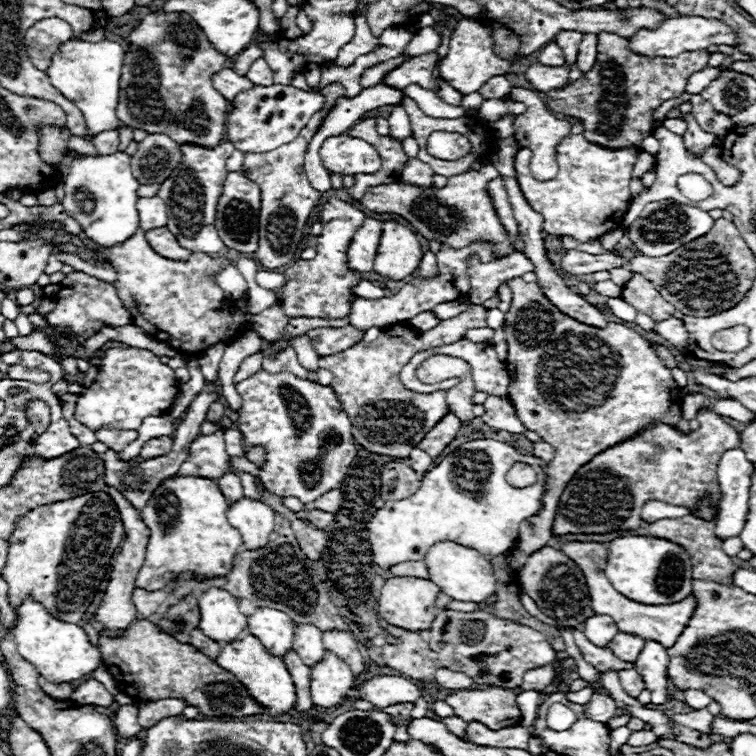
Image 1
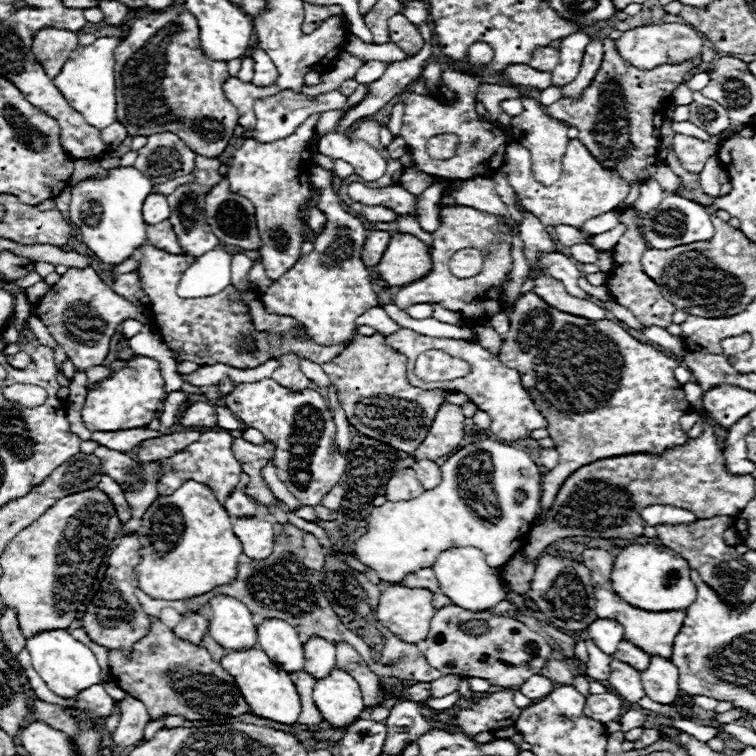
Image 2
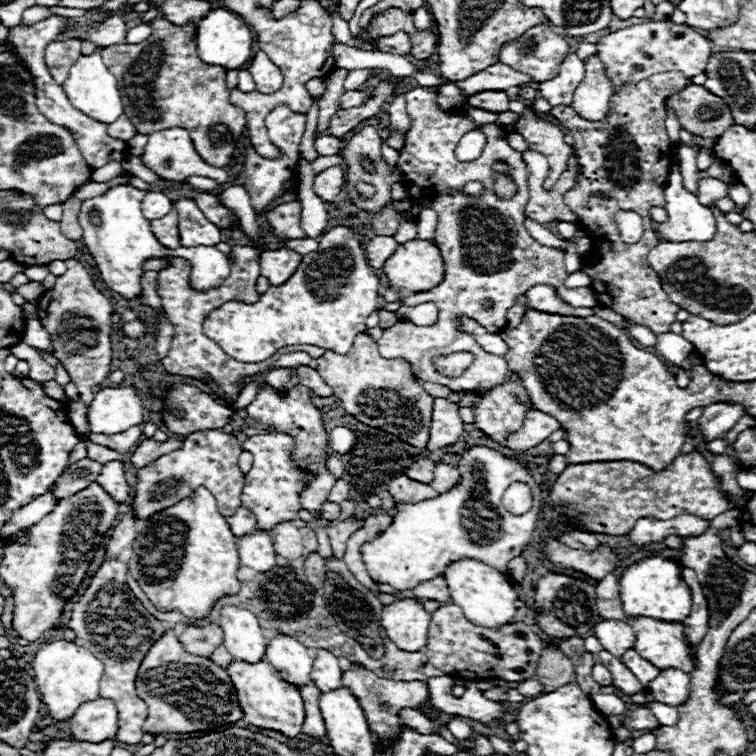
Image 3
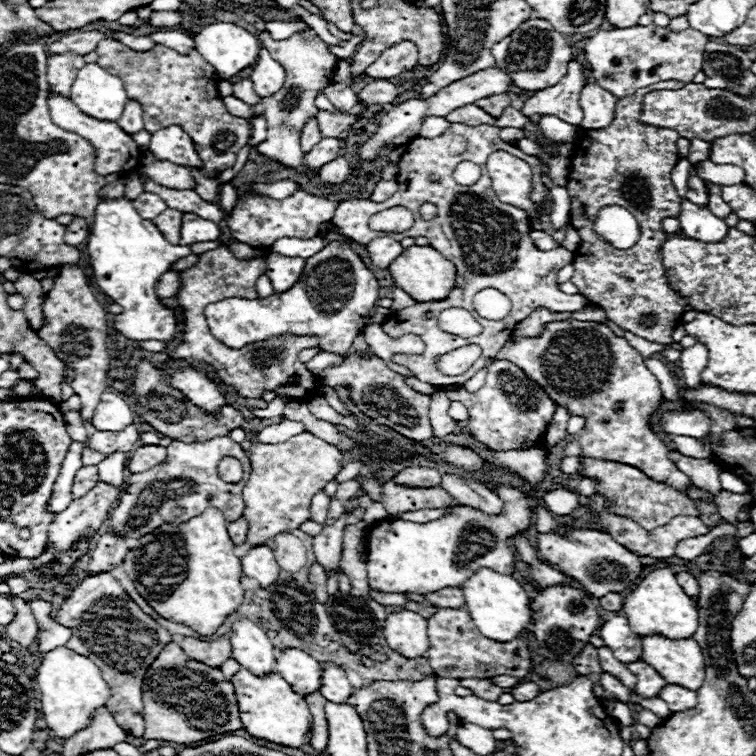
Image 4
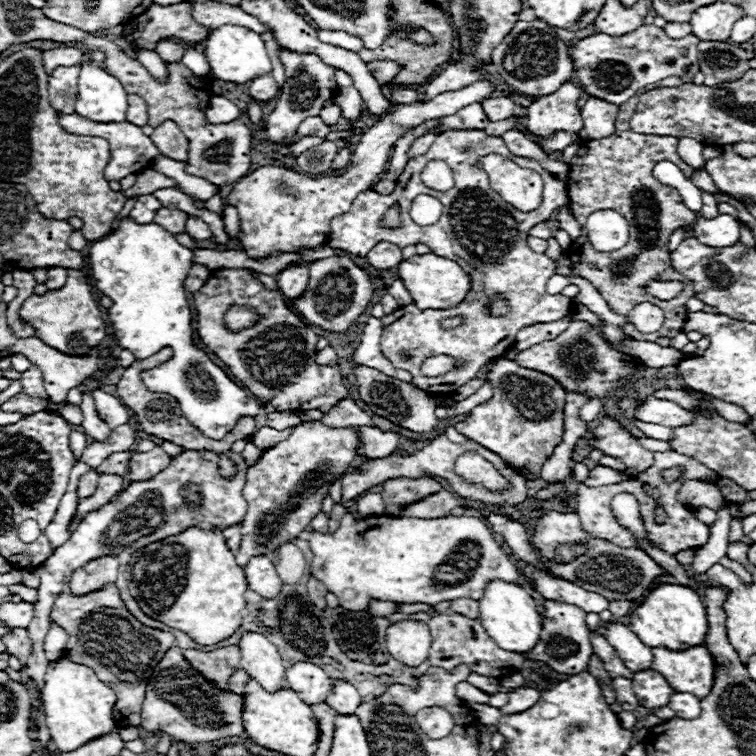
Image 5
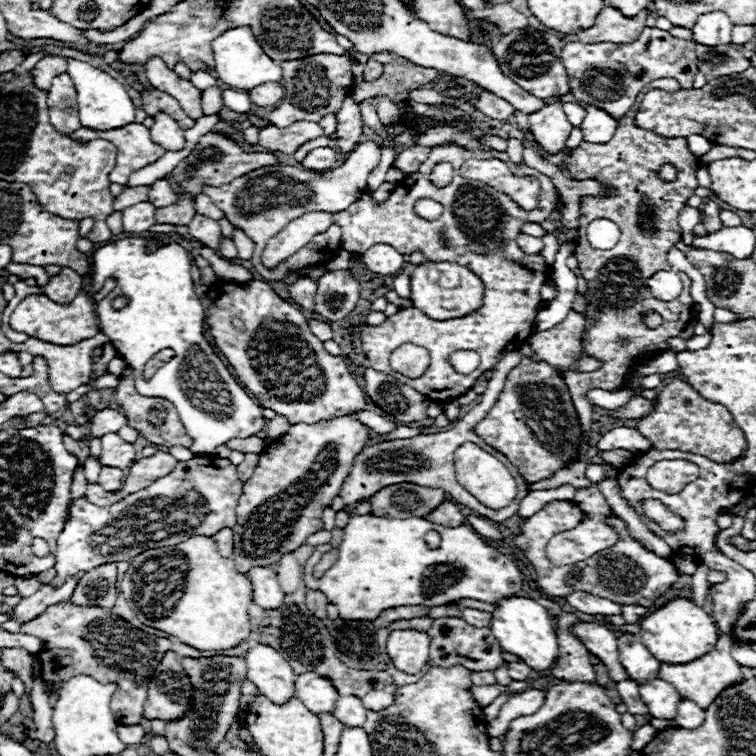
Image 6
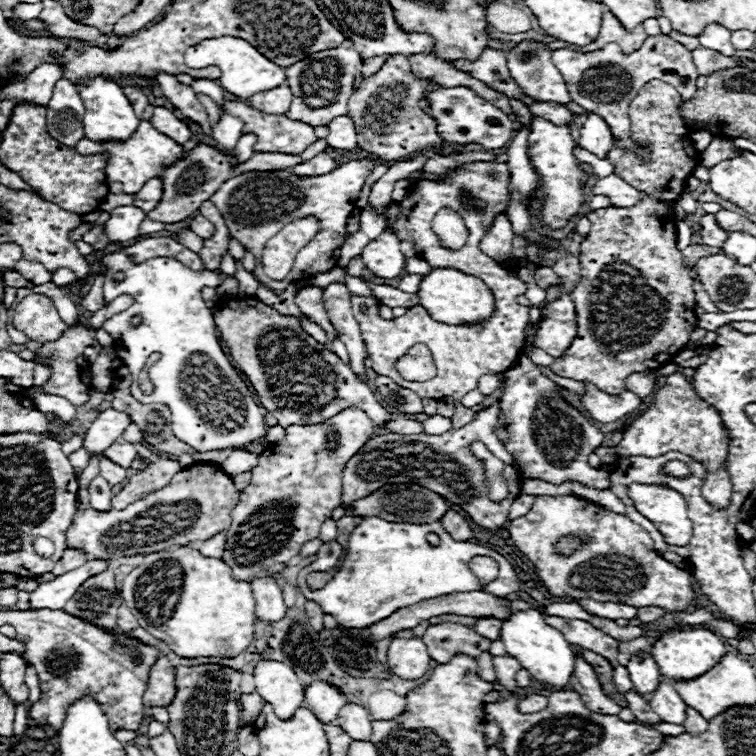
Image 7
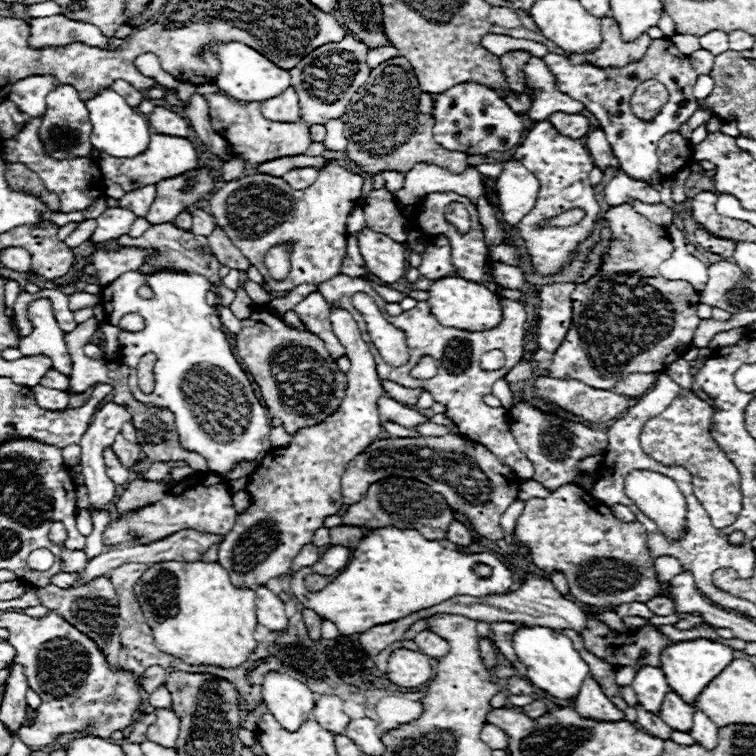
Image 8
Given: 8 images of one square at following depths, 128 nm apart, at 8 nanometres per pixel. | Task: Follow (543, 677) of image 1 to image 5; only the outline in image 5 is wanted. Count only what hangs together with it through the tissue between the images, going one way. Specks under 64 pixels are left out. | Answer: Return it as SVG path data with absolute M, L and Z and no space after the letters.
M516 688L514 692L510 692L510 702L506 706L502 706L500 710L504 710L504 714L524 712L538 700L540 700L540 692L536 688Z

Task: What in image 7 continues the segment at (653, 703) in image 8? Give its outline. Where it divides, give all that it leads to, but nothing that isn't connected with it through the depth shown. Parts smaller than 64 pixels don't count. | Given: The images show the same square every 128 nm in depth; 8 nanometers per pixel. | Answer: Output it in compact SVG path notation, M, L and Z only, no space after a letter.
M646 652L632 654L626 668L628 668L630 680L634 682L634 690L638 690L642 696L652 694L656 690L656 684L660 684L660 680L662 680L658 664Z

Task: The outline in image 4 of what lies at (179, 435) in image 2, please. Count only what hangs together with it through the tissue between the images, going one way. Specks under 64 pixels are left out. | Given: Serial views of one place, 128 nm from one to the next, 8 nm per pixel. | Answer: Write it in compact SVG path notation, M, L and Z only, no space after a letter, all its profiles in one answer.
M144 444L138 450L134 450L132 458L128 460L128 470L132 474L144 472L160 462L166 460L166 448L164 446L154 446L154 444Z

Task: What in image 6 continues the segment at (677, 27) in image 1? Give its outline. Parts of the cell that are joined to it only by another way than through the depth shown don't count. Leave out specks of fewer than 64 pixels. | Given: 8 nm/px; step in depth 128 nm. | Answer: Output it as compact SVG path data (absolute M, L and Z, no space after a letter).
M644 28L640 38L628 44L582 44L568 42L560 54L564 68L570 76L570 92L582 104L596 104L606 112L612 112L616 120L632 108L638 92L652 80L676 78L682 88L692 88L698 72L698 58L694 52L694 40L680 40L658 28Z

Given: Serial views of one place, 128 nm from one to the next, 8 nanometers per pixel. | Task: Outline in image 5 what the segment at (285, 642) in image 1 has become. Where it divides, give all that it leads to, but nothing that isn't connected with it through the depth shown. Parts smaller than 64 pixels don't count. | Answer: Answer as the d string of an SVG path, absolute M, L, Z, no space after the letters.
M294 662L286 666L284 678L288 682L288 688L292 688L306 704L324 702L328 688L332 688L330 676L312 662Z

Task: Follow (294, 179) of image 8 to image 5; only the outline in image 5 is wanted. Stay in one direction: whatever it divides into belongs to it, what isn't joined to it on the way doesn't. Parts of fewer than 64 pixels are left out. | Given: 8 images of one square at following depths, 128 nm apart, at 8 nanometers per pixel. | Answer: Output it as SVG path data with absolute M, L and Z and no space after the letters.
M324 140L320 146L314 146L306 152L302 152L296 158L296 164L308 174L322 174L322 172L330 170L330 164L336 154L338 154L338 146L330 140Z

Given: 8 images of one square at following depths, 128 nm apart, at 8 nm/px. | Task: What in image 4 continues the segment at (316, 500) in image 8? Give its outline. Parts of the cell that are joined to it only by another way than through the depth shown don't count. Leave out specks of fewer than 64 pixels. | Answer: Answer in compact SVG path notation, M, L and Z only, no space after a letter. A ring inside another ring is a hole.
M330 242L304 264L300 280L286 292L274 292L262 300L226 298L204 308L208 328L228 348L244 348L272 336L316 336L320 348L346 354L354 338L364 330L366 316L378 304L378 280L362 258L346 242ZM310 432L292 436L282 444L252 442L250 478L242 490L244 518L248 520L246 544L264 544L280 532L296 530L310 516L310 500L322 490L342 468L342 454L336 446L316 438Z

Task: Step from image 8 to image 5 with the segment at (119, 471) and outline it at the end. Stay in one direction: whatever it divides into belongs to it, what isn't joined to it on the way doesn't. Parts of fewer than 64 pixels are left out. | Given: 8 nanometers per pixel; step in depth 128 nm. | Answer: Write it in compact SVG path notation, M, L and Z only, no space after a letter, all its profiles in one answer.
M100 474L96 492L94 492L92 496L82 498L82 500L78 502L76 514L74 514L74 518L72 518L70 526L68 526L68 530L70 530L70 532L74 532L74 530L78 528L78 524L80 524L80 520L84 520L84 516L86 516L86 514L90 514L92 510L98 510L98 508L102 508L104 504L112 502L112 500L114 500L114 496L116 496L122 488L124 488L124 480L122 480L122 476L114 476L114 474Z

